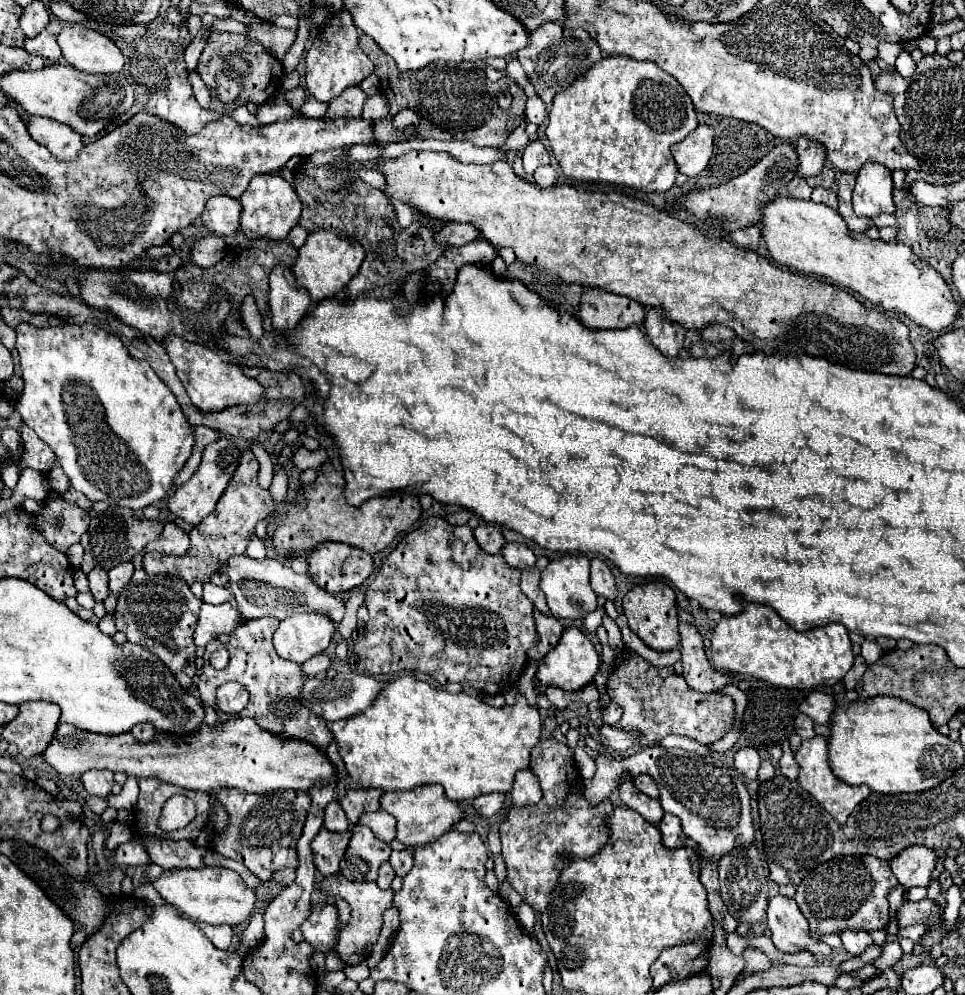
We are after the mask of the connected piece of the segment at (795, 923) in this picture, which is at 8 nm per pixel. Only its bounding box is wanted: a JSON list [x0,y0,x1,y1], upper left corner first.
[767,894,833,958]

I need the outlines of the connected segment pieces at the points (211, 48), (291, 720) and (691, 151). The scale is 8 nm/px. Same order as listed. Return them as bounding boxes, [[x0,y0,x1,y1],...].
[[197,34,231,103],[197,618,331,748],[671,126,713,178]]

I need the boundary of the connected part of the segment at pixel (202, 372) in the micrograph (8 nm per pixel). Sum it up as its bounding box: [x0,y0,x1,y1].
[163,336,263,412]

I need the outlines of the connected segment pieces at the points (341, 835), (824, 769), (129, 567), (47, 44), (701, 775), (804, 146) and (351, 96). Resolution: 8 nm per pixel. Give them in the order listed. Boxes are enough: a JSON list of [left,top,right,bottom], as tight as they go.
[[311,828,349,876],[795,736,871,824],[109,562,133,596],[25,20,61,62],[585,744,755,864],[795,138,825,178],[327,86,369,118]]

